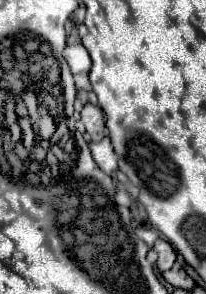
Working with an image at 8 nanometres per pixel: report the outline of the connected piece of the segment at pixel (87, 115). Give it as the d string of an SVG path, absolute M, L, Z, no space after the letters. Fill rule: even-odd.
M92 103L84 105L80 119L86 127L86 133L90 135L92 141L100 141L102 137L106 137L106 125L104 125L104 113L100 107L94 107Z

